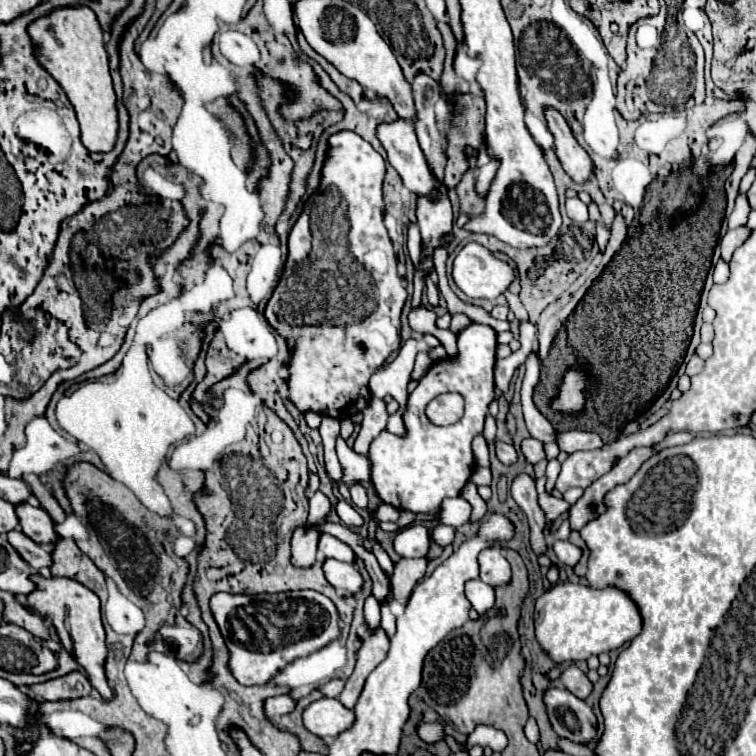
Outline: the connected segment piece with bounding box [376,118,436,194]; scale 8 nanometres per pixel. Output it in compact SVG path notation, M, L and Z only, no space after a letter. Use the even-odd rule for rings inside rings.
M398 118L390 124L378 124L376 136L388 154L388 162L400 174L410 192L428 194L434 190L436 182L430 176L424 152L410 120Z

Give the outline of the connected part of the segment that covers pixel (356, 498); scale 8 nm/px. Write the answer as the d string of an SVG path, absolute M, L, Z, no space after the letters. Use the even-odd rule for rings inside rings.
M360 484L350 486L350 496L352 496L353 504L358 508L365 509L368 507L369 498L366 496L366 490Z

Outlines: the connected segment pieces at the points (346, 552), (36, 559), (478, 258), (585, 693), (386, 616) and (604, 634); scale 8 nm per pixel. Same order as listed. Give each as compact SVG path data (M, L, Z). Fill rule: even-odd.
M322 534L318 538L318 552L322 552L326 558L336 558L340 562L352 562L354 560L352 548L348 548L344 542L340 542L338 538L334 538L330 534Z
M18 528L14 532L8 532L6 540L10 540L14 550L22 556L22 560L26 560L26 564L30 564L34 572L38 572L42 566L50 566L50 548L44 550Z
M466 244L454 258L452 264L452 280L456 282L456 286L470 298L496 298L498 294L502 294L510 282L514 280L514 268L498 258L494 258L484 246L480 244Z
M574 664L568 666L564 672L562 672L562 684L578 698L588 698L590 692L592 692L592 682L586 678L586 674L582 670L578 670Z
M390 586L390 596L386 596L386 604L382 604L382 622L380 622L380 626L386 630L388 636L392 636L394 630L396 630L396 618L390 612L392 602L394 602L394 592L392 592L392 586Z
M558 582L546 590L534 608L534 634L540 648L556 662L578 662L592 654L610 652L624 646L642 630L636 604L618 588L590 588L582 584Z

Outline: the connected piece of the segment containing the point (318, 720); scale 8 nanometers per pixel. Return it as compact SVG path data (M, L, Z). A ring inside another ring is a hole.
M320 698L304 710L302 722L314 736L330 740L352 726L354 710L344 708L336 698Z

